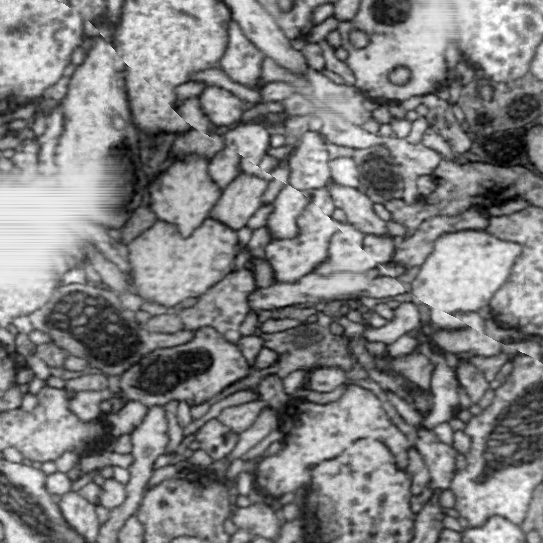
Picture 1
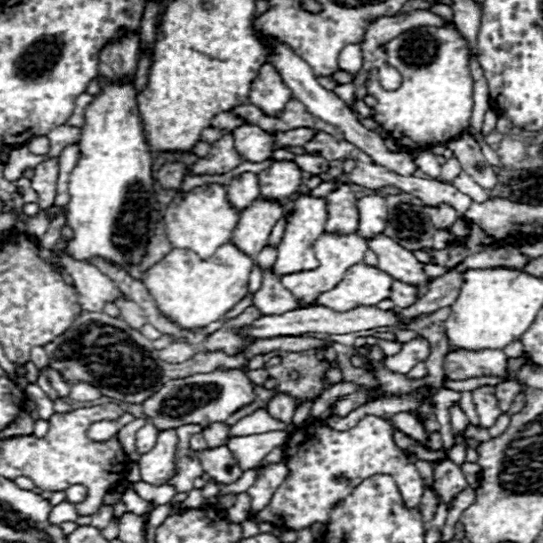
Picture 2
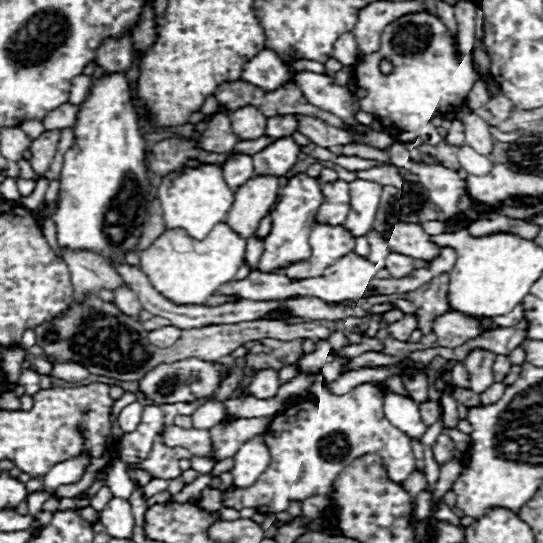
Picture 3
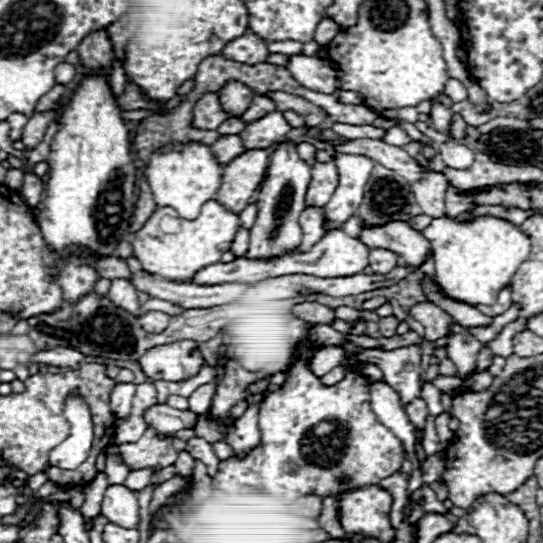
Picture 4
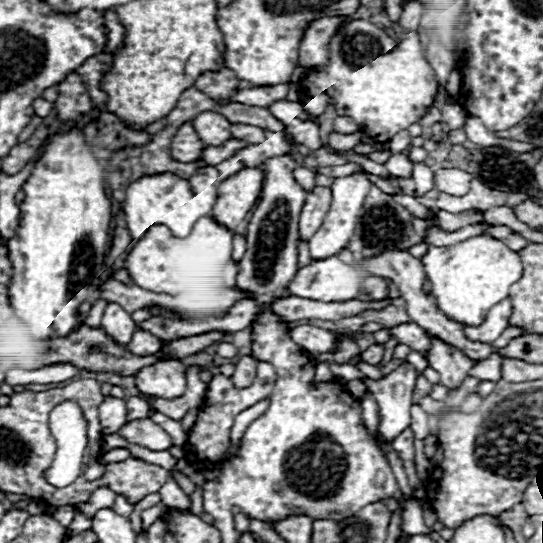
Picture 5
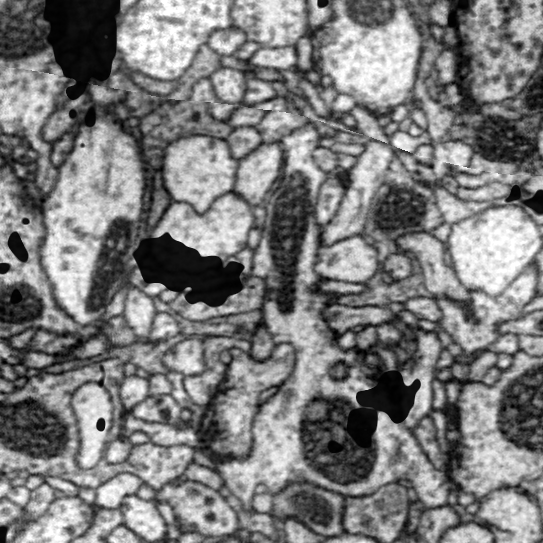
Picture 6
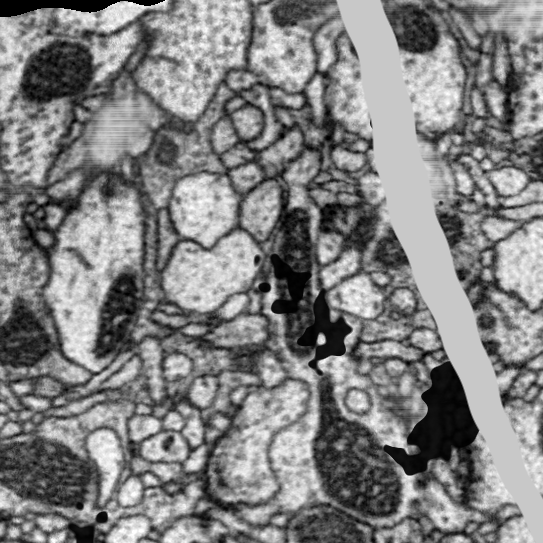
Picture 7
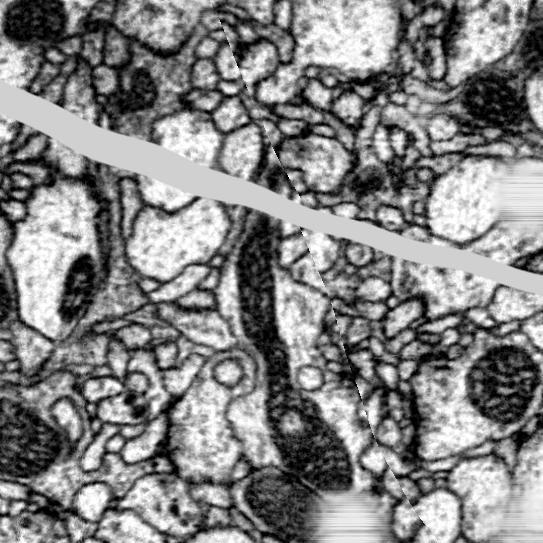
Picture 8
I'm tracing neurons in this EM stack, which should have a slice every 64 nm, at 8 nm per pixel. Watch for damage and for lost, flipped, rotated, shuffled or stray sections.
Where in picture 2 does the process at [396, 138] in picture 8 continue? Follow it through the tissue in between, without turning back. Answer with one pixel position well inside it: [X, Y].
[326, 105]

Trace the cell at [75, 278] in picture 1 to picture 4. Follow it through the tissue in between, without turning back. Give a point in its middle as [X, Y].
[109, 268]

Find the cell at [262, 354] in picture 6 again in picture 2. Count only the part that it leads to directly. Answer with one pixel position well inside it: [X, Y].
[282, 407]

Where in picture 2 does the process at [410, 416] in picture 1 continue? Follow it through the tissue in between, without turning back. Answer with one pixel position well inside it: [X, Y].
[404, 421]

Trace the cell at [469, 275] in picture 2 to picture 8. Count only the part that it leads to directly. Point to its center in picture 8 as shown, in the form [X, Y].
[464, 204]

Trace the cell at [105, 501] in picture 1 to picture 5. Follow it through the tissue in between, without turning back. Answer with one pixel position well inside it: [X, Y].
[114, 532]

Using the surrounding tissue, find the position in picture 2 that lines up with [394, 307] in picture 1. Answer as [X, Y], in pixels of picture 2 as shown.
[407, 337]

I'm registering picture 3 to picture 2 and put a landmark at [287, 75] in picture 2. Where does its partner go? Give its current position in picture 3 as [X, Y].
[282, 61]

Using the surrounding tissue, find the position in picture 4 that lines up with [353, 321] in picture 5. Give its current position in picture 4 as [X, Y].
[363, 297]

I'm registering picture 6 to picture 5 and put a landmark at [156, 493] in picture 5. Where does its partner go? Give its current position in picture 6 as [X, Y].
[179, 474]

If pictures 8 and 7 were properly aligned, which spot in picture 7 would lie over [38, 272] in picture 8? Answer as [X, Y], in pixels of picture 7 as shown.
[76, 307]

